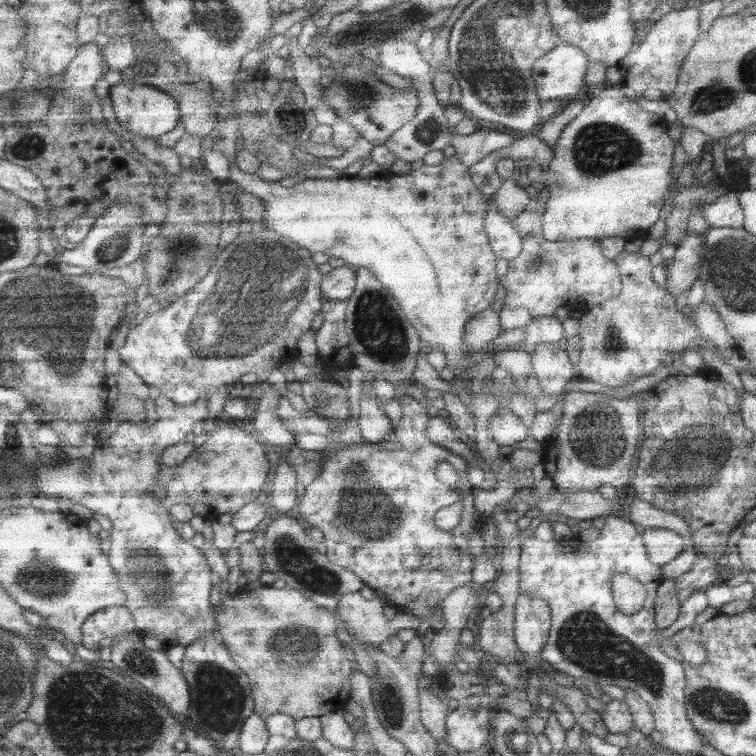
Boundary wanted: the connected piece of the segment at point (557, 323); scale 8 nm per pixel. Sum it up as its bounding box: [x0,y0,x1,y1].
[519,316,563,356]

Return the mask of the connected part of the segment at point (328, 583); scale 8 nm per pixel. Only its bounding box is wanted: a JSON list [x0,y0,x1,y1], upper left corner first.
[261,514,367,632]

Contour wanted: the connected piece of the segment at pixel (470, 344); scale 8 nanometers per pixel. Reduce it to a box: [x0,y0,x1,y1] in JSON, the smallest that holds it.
[465,310,501,354]

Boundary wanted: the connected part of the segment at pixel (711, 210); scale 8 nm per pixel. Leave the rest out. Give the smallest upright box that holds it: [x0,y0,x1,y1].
[699,194,743,230]

